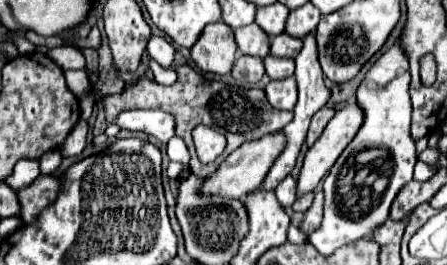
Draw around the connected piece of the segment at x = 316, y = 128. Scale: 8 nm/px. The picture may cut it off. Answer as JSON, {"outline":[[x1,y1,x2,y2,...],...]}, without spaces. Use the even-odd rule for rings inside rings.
{"outline":[[321,108,319,112,313,114,311,126,309,126,309,132,307,132,307,144,309,144,309,146,321,136,321,132,325,130,325,126,327,126,329,120,333,118,333,114,335,114,333,108]]}

